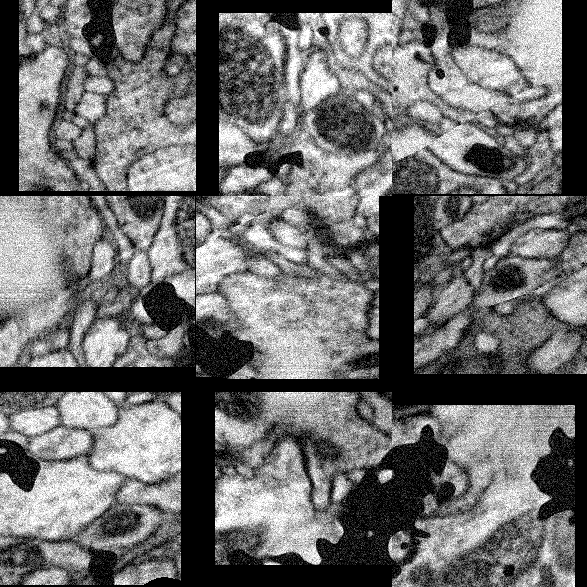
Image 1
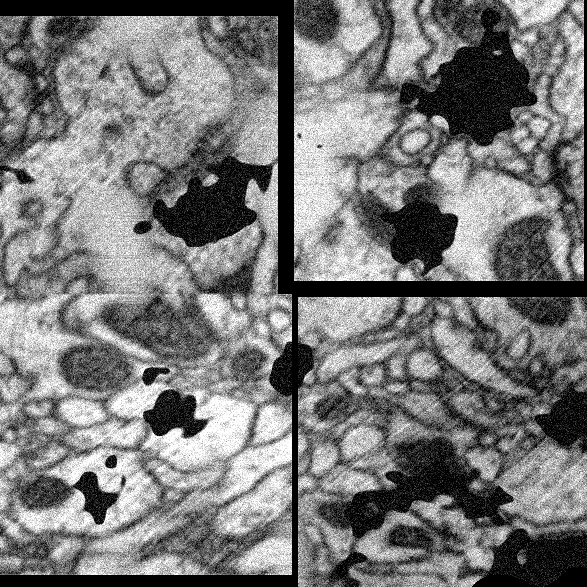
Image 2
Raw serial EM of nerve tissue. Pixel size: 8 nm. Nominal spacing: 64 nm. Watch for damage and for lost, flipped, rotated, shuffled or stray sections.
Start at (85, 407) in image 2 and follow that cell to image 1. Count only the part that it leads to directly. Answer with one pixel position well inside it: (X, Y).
(37, 422)

